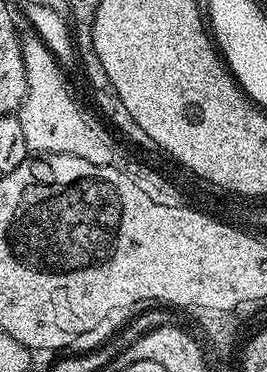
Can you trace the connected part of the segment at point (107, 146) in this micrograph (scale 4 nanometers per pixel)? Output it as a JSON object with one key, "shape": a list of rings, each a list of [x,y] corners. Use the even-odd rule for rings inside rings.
{"shape":[[[31,26],[19,29],[22,46],[22,62],[26,66],[26,86],[28,96],[20,103],[18,117],[21,122],[26,146],[32,154],[70,154],[86,158],[86,162],[112,164],[112,144],[104,133],[104,128],[72,97],[68,80],[54,54],[40,40],[39,34]]]}

